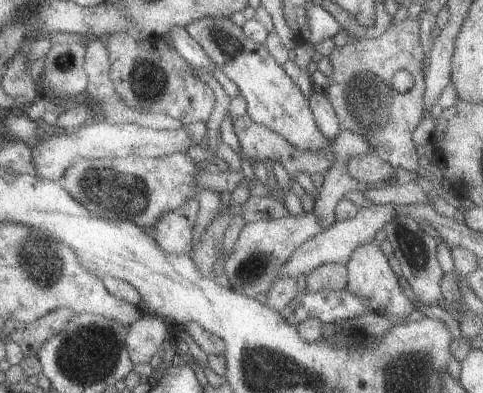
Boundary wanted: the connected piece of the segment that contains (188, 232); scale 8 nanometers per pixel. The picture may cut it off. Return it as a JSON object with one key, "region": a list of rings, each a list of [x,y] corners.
{"region":[[[195,198],[183,202],[179,208],[161,216],[151,228],[155,244],[169,256],[187,256],[193,248],[193,228],[199,212]]]}

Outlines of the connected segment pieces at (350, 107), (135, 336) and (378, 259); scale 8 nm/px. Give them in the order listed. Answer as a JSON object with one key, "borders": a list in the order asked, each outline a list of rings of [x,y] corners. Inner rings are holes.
{"borders":[[[[405,18],[401,22],[391,22],[381,36],[371,40],[349,40],[345,46],[333,48],[327,58],[331,64],[331,82],[323,88],[323,94],[335,110],[341,132],[349,130],[365,136],[373,148],[371,152],[389,162],[395,170],[403,168],[417,172],[419,156],[415,154],[417,148],[411,144],[411,132],[425,118],[421,100],[425,92],[425,58],[421,52],[417,20]],[[397,70],[407,70],[413,76],[413,86],[403,94],[397,94],[391,88],[391,76]]],[[[145,314],[127,326],[125,348],[133,366],[149,364],[151,356],[157,354],[157,348],[161,348],[161,342],[167,338],[167,320],[161,316]]],[[[375,240],[359,244],[359,248],[355,248],[355,252],[351,254],[351,258],[345,264],[347,270],[347,286],[345,290],[349,290],[351,294],[361,296],[363,300],[367,300],[369,304],[369,312],[381,312],[399,320],[407,320],[407,316],[417,308],[417,304],[411,300],[409,292],[403,292],[397,284],[397,276],[389,270],[387,258],[381,254],[379,244]]]]}

